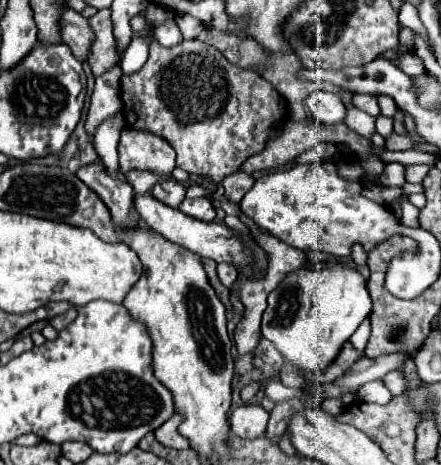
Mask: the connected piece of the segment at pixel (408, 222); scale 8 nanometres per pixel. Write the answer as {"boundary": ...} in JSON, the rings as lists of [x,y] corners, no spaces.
{"boundary":[[[404,194],[404,196],[402,196],[402,218],[400,218],[400,222],[402,222],[404,226],[416,228],[416,226],[420,226],[418,214],[420,214],[420,210],[418,210],[416,206],[412,206],[410,200],[408,200],[408,196]]]}

